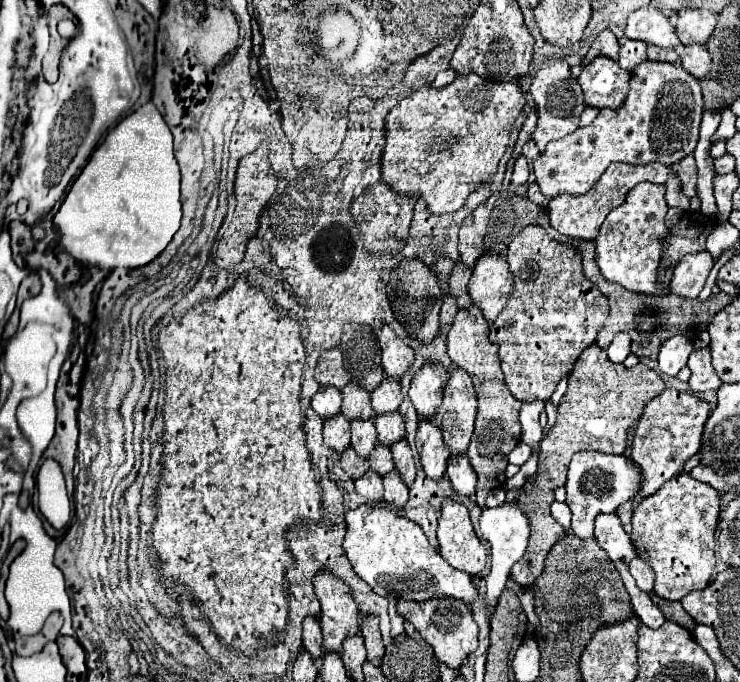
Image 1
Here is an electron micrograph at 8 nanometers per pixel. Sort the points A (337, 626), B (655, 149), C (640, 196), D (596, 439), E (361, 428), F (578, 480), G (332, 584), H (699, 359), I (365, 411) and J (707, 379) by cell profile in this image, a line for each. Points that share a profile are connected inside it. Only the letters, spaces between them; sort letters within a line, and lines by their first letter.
A G
B
C
D
E
F
H J
I

